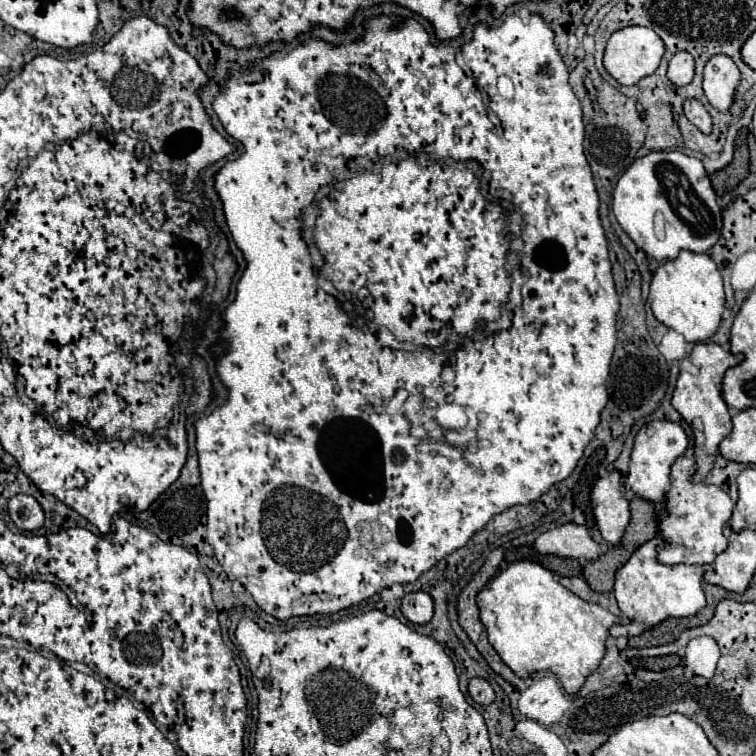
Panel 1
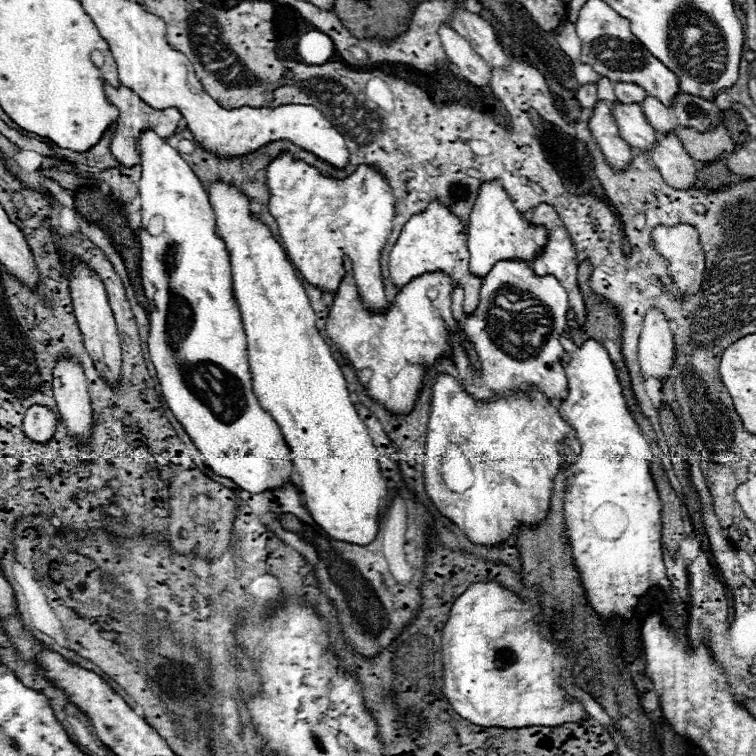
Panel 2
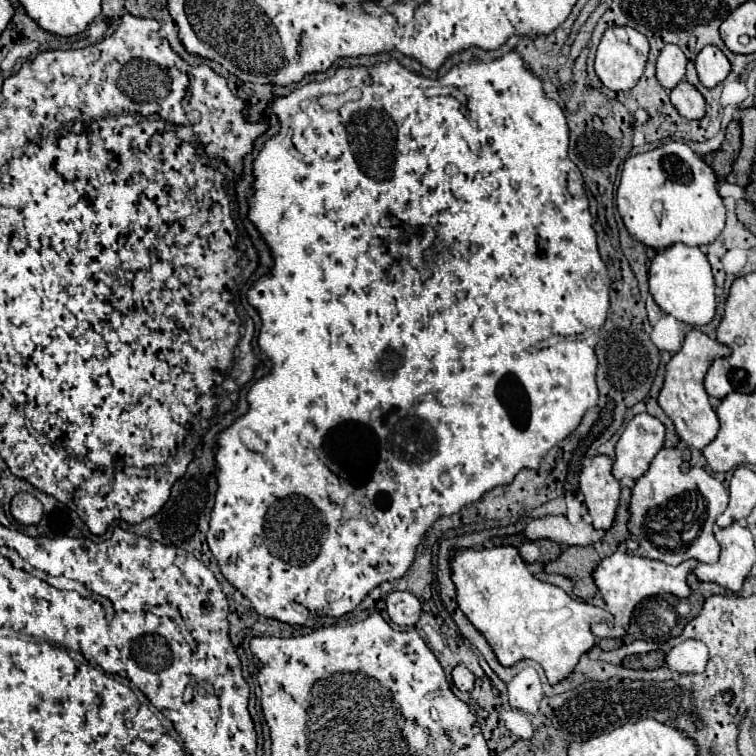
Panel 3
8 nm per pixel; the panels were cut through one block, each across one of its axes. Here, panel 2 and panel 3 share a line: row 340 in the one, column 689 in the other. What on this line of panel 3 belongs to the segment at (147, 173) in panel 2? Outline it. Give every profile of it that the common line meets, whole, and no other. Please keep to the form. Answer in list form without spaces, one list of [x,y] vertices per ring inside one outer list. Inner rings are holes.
[[[668,142],[656,150],[630,156],[622,166],[616,206],[630,236],[654,250],[664,250],[676,242],[686,246],[710,244],[726,220],[712,168],[684,142]]]

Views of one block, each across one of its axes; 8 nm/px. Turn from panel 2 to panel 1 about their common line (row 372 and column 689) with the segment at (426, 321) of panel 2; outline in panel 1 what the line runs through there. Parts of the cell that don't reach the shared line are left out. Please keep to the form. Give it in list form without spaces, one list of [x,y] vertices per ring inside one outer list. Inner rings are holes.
[[[700,342],[694,346],[690,354],[690,362],[698,368],[696,374],[690,372],[680,372],[674,396],[672,396],[672,406],[680,412],[680,416],[691,424],[694,430],[694,454],[696,454],[696,482],[704,482],[708,472],[712,470],[716,456],[718,456],[718,444],[732,432],[732,422],[730,422],[730,412],[728,406],[722,398],[722,378],[728,368],[736,366],[742,362],[742,356],[734,356],[732,352],[724,350],[720,344],[712,342]],[[694,418],[696,418],[694,420]],[[693,420],[693,421],[692,421]]]

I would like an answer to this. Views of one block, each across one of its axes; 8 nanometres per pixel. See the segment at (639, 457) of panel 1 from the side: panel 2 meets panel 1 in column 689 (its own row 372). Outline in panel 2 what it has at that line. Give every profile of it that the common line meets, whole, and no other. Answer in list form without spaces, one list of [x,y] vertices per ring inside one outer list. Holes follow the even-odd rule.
[[[440,372],[432,384],[432,404],[426,430],[426,454],[424,454],[424,484],[426,494],[436,508],[450,518],[466,536],[484,546],[494,546],[506,540],[520,522],[536,524],[546,518],[554,476],[560,466],[558,444],[570,438],[572,452],[580,452],[580,444],[572,434],[568,422],[564,422],[552,402],[540,392],[522,392],[496,396],[494,400],[474,400],[454,376]]]

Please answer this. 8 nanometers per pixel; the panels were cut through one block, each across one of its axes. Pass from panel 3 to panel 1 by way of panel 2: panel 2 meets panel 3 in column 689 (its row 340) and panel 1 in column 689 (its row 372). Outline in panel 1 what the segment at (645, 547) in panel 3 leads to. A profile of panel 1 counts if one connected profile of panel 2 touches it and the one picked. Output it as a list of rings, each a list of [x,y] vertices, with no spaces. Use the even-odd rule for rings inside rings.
[[[684,456],[674,462],[670,472],[672,488],[666,494],[666,506],[658,512],[660,534],[668,540],[668,546],[658,552],[658,560],[662,564],[712,564],[716,556],[728,546],[722,528],[732,516],[734,502],[718,486],[694,484],[694,466],[694,460]]]

